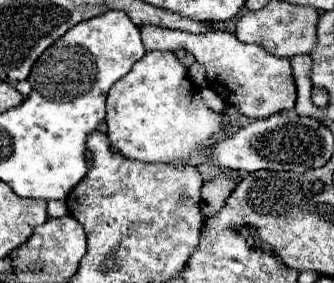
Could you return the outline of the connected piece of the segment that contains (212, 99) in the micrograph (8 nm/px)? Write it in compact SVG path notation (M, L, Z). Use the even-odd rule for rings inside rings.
M203 87L203 89L201 89L201 97L203 97L203 101L205 101L207 107L211 107L211 109L215 109L215 111L219 111L219 113L225 111L225 101L223 101L211 87Z

